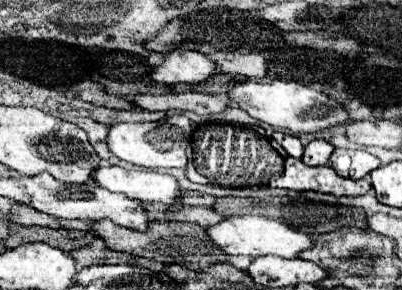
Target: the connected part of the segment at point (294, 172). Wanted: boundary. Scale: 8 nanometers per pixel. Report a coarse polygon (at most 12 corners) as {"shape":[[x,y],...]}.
{"shape":[[289,160],[273,172],[275,188],[359,196],[369,180],[341,178],[331,166]]}

